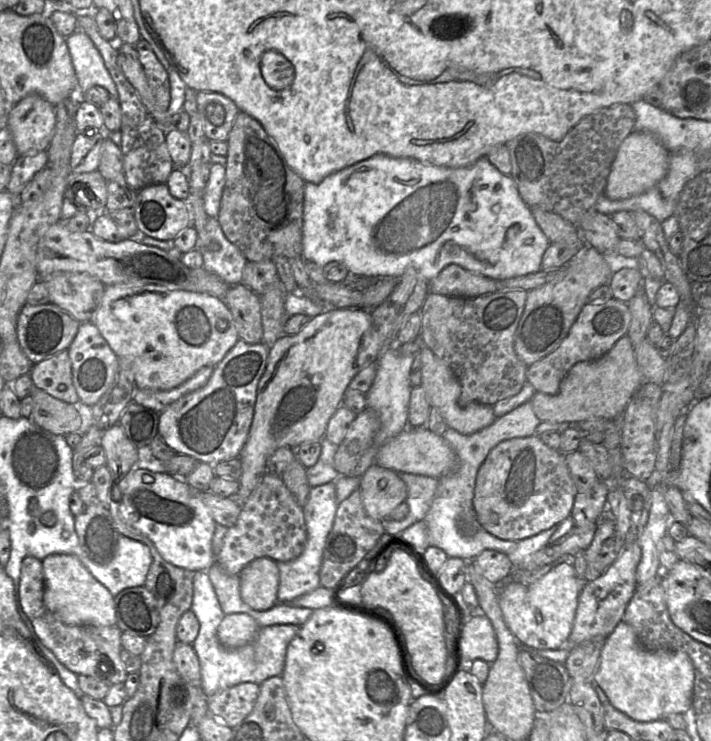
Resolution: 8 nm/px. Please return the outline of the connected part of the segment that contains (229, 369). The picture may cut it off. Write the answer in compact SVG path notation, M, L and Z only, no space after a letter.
M238 339L224 358L214 367L213 373L204 386L183 395L159 413L158 436L176 454L185 454L212 466L238 457L248 437L257 395L257 385L266 367L268 352L268 348L262 342L248 344Z

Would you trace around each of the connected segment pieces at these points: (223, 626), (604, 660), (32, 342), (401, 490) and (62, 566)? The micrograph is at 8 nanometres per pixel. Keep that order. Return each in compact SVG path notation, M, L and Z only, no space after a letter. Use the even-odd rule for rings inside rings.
M245 613L225 615L217 629L217 637L226 648L238 648L252 642L260 629L256 621Z
M620 621L613 632L606 638L600 653L599 662L592 675L608 697L608 702L617 710L638 722L666 720L671 714L690 713L692 709L694 667L690 657L681 651L648 650L638 641L634 629Z
M53 303L24 304L17 317L17 341L25 356L36 364L54 354L67 350L81 323Z
M373 463L361 476L359 491L366 513L379 521L388 519L389 514L407 498L407 487L398 473L376 463Z
M51 554L42 560L46 608L67 625L116 625L114 596L97 581L80 560L70 554Z

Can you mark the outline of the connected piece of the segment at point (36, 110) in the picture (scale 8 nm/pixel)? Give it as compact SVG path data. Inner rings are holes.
M32 94L8 109L4 123L13 136L18 156L47 150L56 125L55 106L42 97Z

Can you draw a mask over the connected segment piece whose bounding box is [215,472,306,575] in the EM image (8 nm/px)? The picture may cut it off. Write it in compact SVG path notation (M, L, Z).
M266 472L242 505L236 523L228 528L222 548L215 557L215 563L226 573L239 575L242 569L256 558L268 557L275 562L296 559L306 543L306 526L302 508L281 477Z

